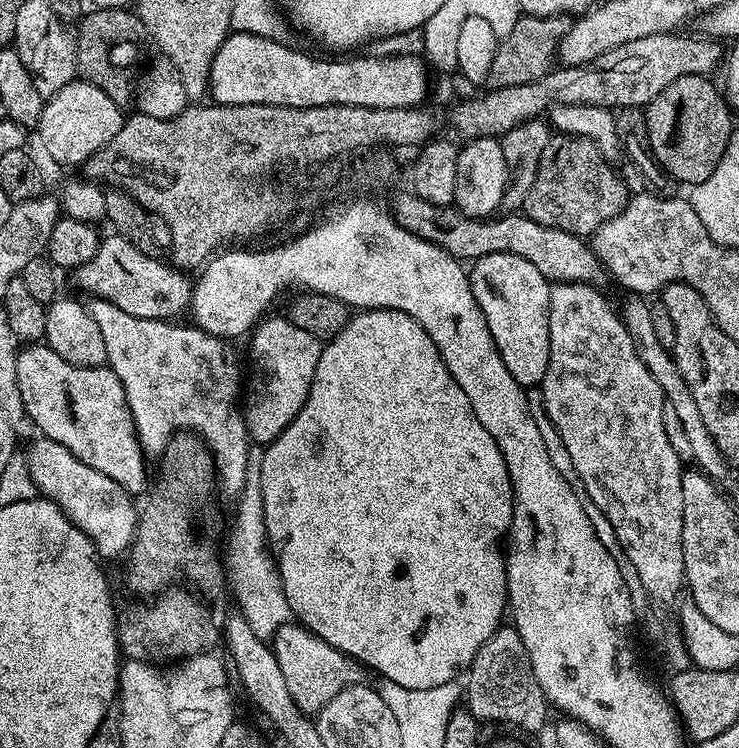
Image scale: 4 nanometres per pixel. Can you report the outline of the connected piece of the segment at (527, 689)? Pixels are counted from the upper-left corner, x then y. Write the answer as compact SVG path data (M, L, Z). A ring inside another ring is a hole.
M501 626L478 650L467 669L466 707L481 722L513 724L524 732L536 732L548 720L550 705L534 678L530 658L515 627Z

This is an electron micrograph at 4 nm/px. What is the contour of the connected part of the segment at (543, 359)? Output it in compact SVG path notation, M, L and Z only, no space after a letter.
M499 252L486 254L478 258L470 268L472 293L486 318L486 326L490 326L490 334L498 346L498 354L502 354L502 362L506 362L506 370L514 374L518 383L525 386L539 386L544 382L546 366L550 362L550 326L548 325L548 307L552 293L550 281L540 273L534 262L526 262L526 258L518 258L518 254Z

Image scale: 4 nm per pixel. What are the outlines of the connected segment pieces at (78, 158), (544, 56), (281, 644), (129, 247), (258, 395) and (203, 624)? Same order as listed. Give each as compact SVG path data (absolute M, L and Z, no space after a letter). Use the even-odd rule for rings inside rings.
M77 78L67 83L62 90L45 101L42 114L36 127L36 134L43 150L56 162L66 166L80 166L94 155L98 149L104 148L113 140L115 134L124 125L126 116L121 105L116 104L112 98L98 85L92 84L83 78Z
M521 15L514 22L514 30L506 34L496 45L496 54L488 80L495 87L522 86L535 80L543 80L558 60L560 43L570 27L568 16L526 16Z
M299 622L283 624L270 637L270 647L278 660L278 667L282 670L282 678L286 678L286 686L305 714L319 713L321 708L342 690L355 684L365 683L365 665L359 660L352 659L345 652L339 652L330 642L318 638L309 628Z
M108 234L101 239L98 254L81 268L75 269L76 284L87 295L99 298L134 314L134 318L150 318L169 322L189 311L192 302L193 281L187 271L155 256L148 256L126 238ZM189 276L189 280L188 280Z
M287 315L271 316L261 319L250 336L252 389L248 392L248 401L242 404L248 439L259 446L273 444L302 410L318 370L322 347L321 337L302 330L302 326L294 326Z
M176 592L164 594L155 601L153 608L148 608L141 614L140 620L121 619L118 624L118 647L129 660L148 662L179 662L190 656L201 656L203 652L212 652L215 644L222 640L222 632L218 620L212 617L212 612L192 592Z

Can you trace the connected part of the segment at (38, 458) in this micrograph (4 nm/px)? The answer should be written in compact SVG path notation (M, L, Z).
M40 436L26 452L28 469L36 483L36 491L45 500L54 501L94 542L97 553L105 561L115 556L123 557L136 539L138 508L133 497L114 478L106 478L102 470L86 466L62 442L54 442L49 436Z

